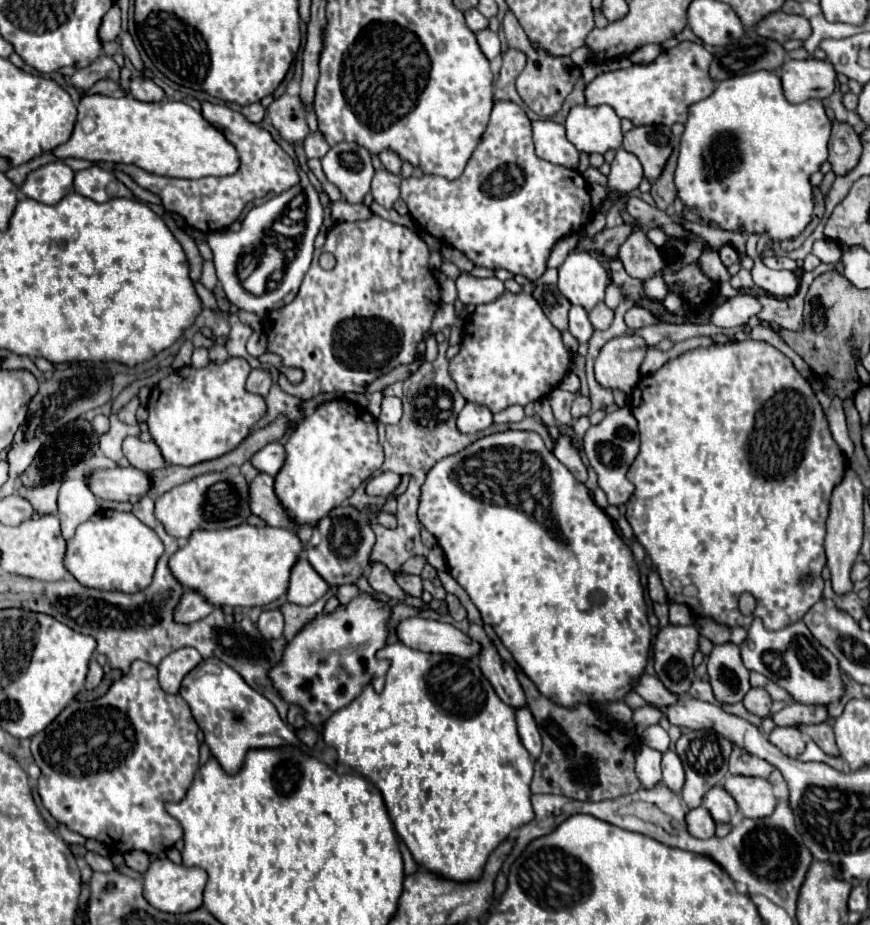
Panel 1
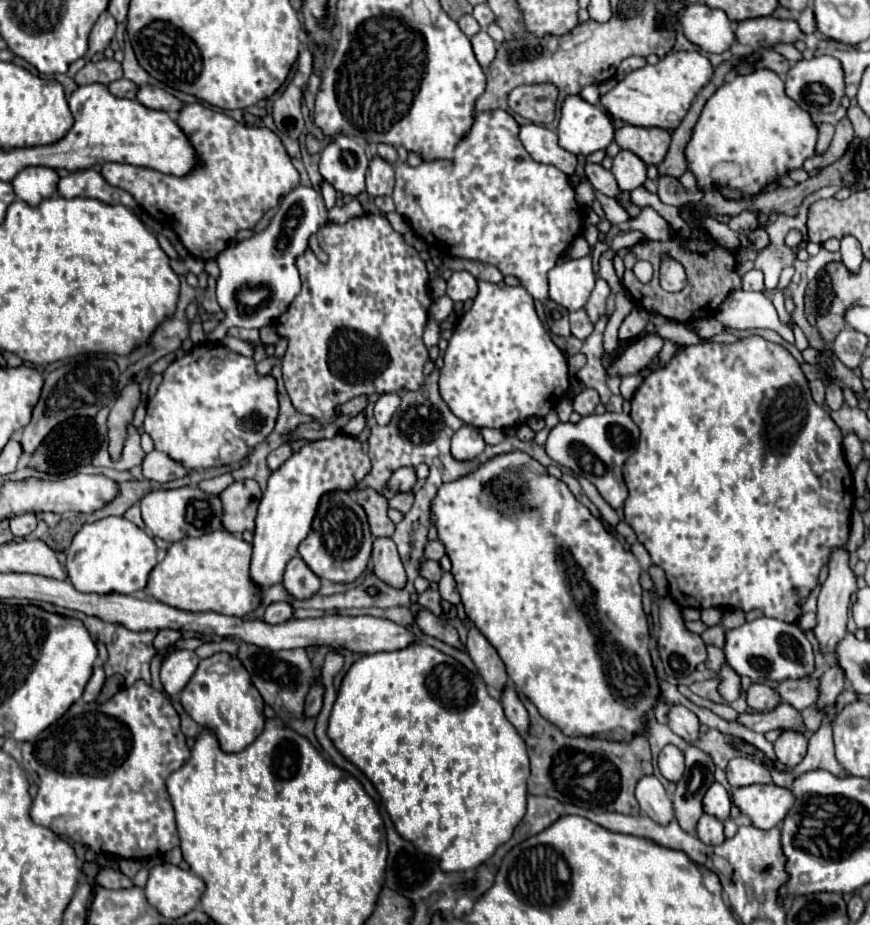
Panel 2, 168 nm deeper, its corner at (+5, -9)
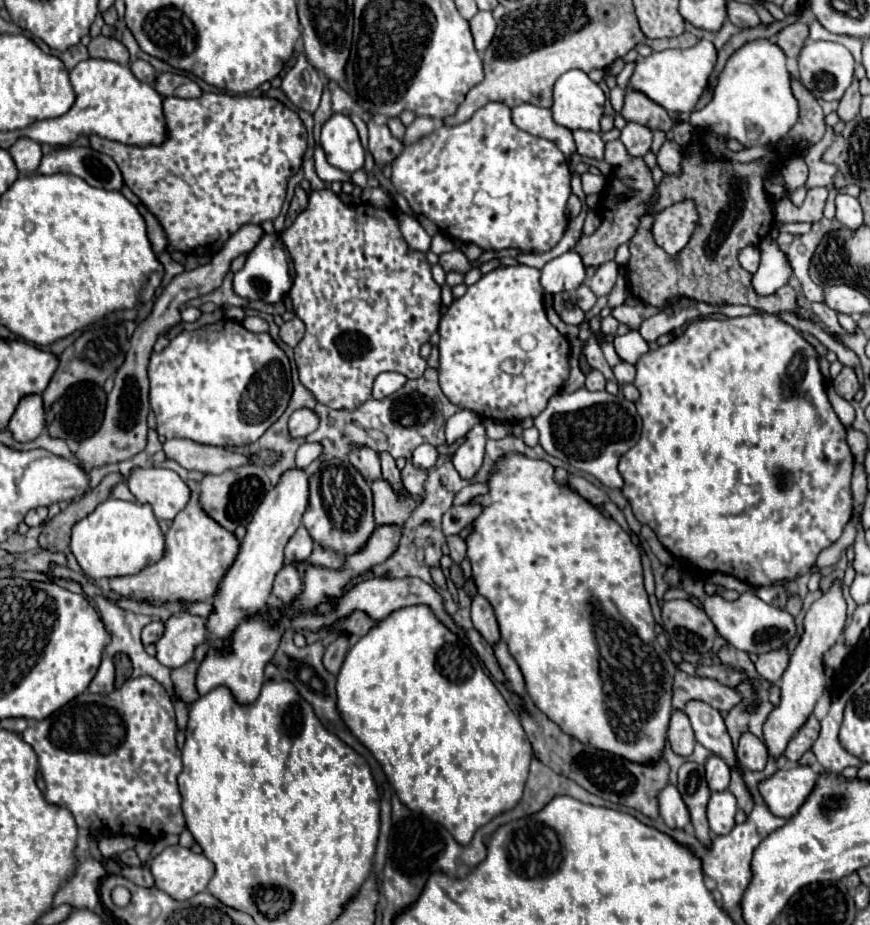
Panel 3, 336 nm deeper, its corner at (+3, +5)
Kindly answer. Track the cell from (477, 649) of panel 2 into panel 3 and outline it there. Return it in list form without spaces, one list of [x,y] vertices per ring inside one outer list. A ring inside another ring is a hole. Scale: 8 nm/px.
[[[475,596],[473,598],[473,606],[471,606],[471,620],[475,630],[489,642],[495,644],[499,640],[499,626],[497,626],[497,618],[493,612],[493,606],[489,604],[487,598],[483,596]]]

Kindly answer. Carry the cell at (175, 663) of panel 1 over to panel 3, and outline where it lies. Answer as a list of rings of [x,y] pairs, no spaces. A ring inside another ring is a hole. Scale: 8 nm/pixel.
[[[185,610],[175,612],[165,622],[165,634],[155,644],[157,660],[167,668],[179,668],[193,658],[193,652],[205,640],[205,618]]]

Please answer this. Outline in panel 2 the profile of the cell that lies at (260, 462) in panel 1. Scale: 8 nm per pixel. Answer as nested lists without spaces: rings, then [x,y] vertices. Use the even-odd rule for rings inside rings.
[[[281,444],[279,448],[275,448],[275,450],[269,454],[269,458],[267,458],[267,466],[269,466],[269,470],[277,470],[289,456],[291,456],[291,448],[289,448],[289,444]]]

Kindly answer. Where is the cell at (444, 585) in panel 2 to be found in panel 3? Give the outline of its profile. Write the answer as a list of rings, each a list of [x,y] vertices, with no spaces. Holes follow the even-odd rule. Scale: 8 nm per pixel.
[[[449,536],[447,538],[447,546],[449,546],[449,554],[451,554],[453,562],[459,564],[465,558],[465,552],[467,552],[465,538],[461,538],[461,536]]]

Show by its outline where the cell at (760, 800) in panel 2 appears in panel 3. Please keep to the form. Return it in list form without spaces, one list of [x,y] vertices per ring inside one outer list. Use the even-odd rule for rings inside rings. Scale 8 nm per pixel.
[[[811,766],[781,768],[759,784],[759,792],[775,816],[791,818],[803,806],[819,776],[821,772],[815,772]]]

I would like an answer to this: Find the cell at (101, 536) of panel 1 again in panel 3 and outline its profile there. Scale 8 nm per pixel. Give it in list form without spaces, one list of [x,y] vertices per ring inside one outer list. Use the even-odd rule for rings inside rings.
[[[107,498],[73,526],[71,552],[83,572],[93,580],[137,574],[141,568],[161,560],[163,532],[149,504]]]

